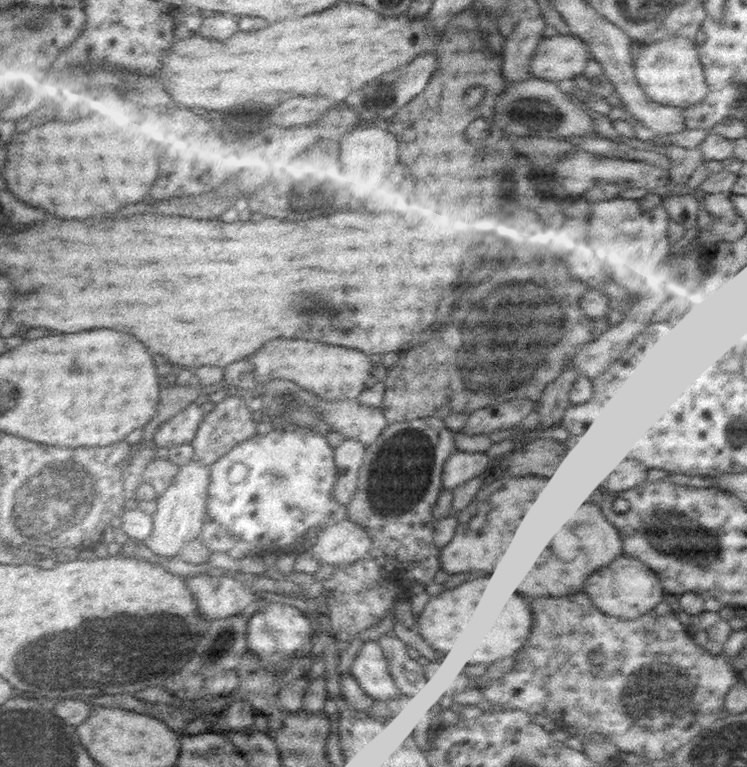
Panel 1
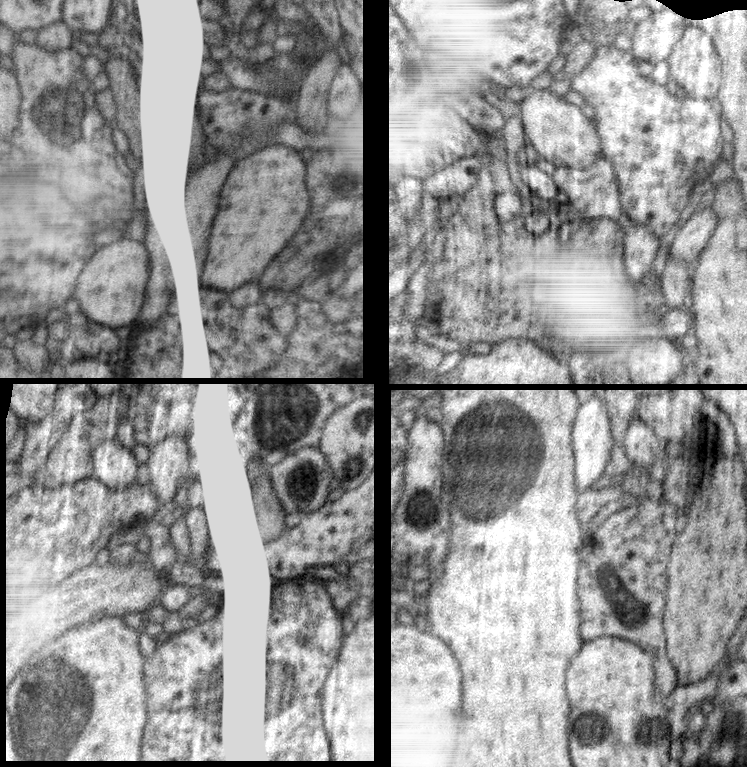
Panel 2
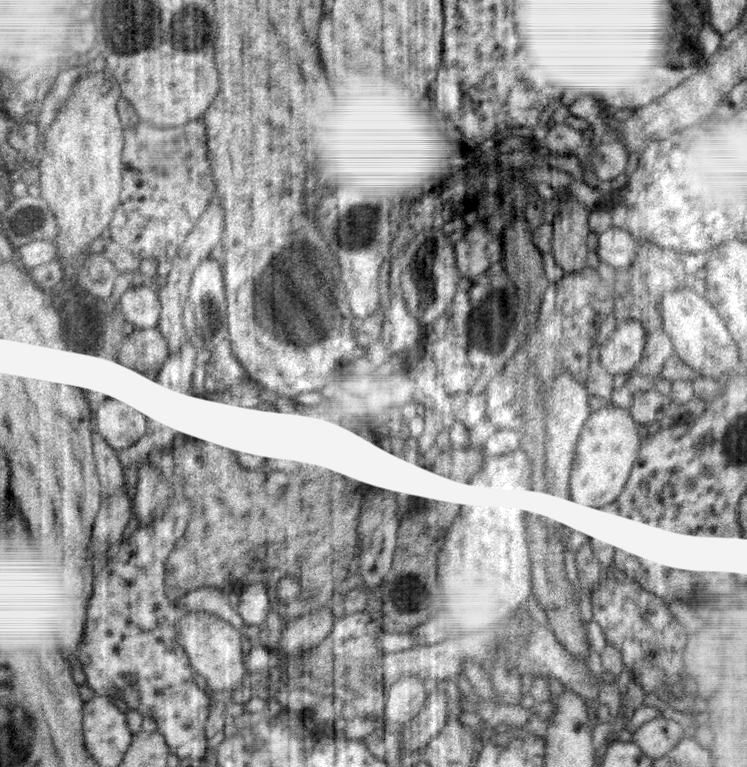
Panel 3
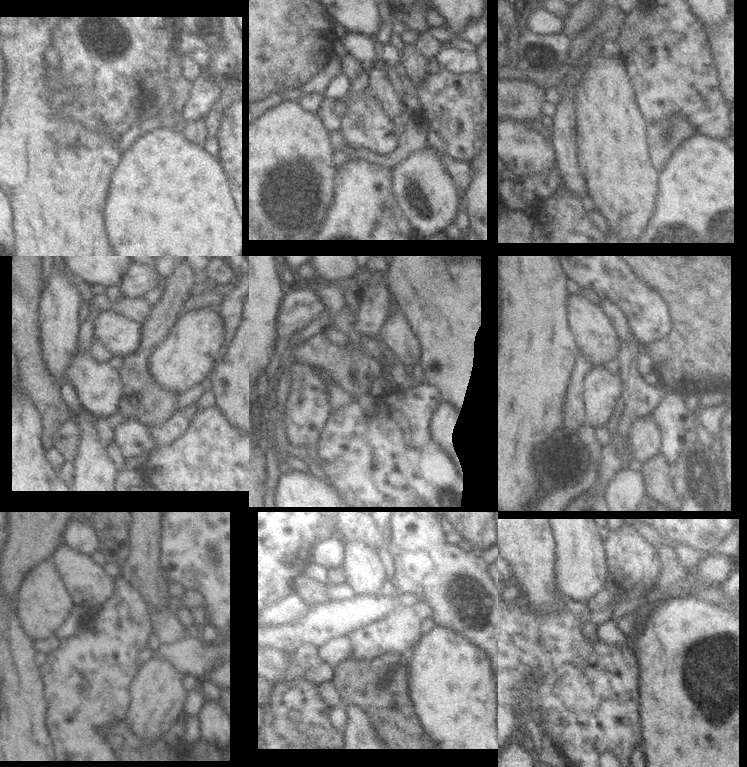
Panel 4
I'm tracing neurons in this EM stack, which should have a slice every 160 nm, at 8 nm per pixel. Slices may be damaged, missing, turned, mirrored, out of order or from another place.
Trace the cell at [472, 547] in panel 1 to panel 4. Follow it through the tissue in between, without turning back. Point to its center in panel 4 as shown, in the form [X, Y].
[453, 692]

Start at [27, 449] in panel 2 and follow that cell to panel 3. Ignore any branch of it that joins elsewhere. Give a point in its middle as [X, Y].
[658, 347]

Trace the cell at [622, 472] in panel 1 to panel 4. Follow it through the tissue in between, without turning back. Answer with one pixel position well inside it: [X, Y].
[364, 569]

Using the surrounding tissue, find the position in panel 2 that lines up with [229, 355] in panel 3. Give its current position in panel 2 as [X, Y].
[571, 403]

